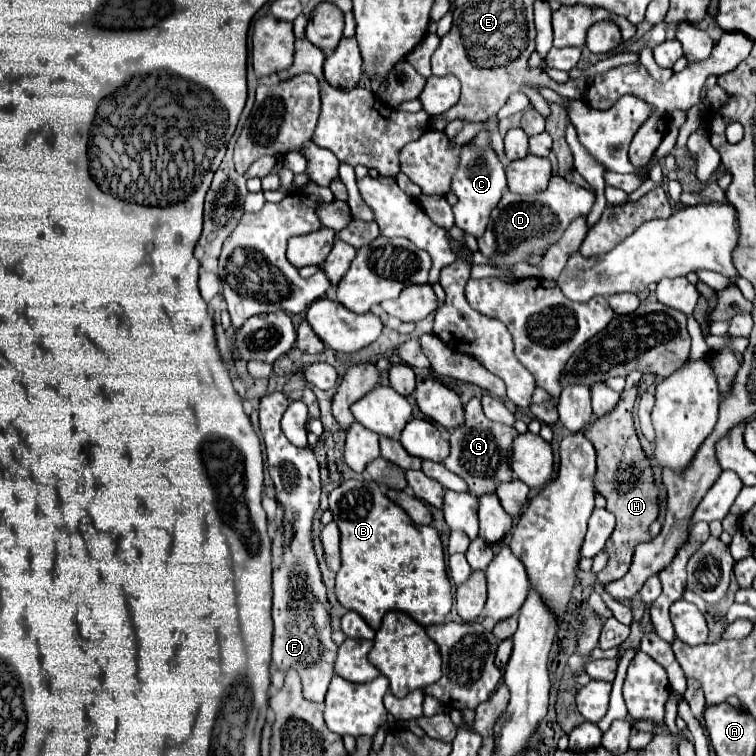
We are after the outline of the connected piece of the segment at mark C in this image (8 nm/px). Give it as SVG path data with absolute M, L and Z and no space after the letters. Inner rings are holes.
M472 145L464 147L464 155L460 157L460 169L456 171L456 177L452 177L452 193L458 195L458 203L452 207L456 225L470 233L472 237L482 237L490 219L492 209L500 203L500 197L508 191L504 167L498 161L494 149L476 149Z

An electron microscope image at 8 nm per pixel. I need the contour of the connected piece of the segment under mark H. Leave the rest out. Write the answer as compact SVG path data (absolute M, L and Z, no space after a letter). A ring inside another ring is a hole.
M636 389L624 391L620 405L612 413L598 417L596 423L584 431L584 435L594 443L598 455L598 473L596 473L596 491L606 497L606 509L616 517L616 529L610 535L604 551L610 555L608 565L598 573L598 581L608 585L624 577L630 569L634 547L650 539L648 527L658 517L658 489L652 481L652 467L640 447L640 441L632 423L632 407L636 401Z

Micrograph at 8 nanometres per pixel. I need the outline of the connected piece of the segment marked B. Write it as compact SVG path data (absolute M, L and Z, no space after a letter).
M348 479L330 493L328 501L342 533L342 567L336 573L338 601L360 613L372 629L380 627L388 611L408 613L424 627L446 621L452 589L438 531L414 525L408 513L394 505L374 481Z

